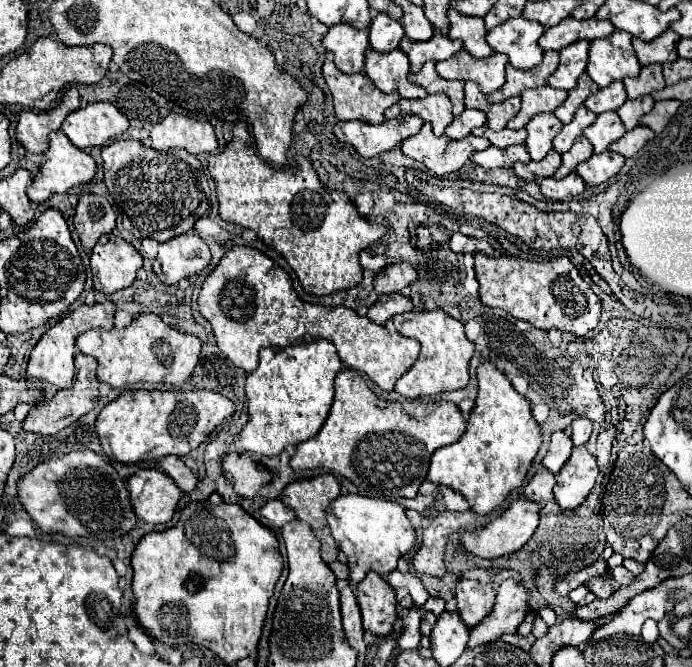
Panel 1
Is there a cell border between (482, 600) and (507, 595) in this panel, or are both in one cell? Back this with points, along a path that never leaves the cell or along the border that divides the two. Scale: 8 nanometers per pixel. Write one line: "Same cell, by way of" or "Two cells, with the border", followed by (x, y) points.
Two cells, with the border (469, 629), (480, 624), (492, 612), (496, 603), (497, 587)

